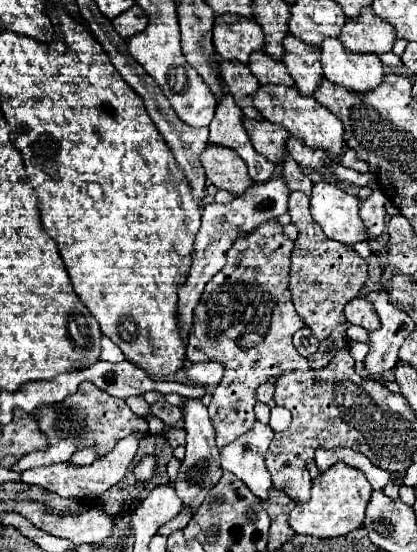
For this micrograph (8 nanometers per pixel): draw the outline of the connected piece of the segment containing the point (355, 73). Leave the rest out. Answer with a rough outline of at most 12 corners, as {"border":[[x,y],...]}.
{"border":[[338,38],[320,46],[324,76],[346,90],[374,90],[384,66]]}

